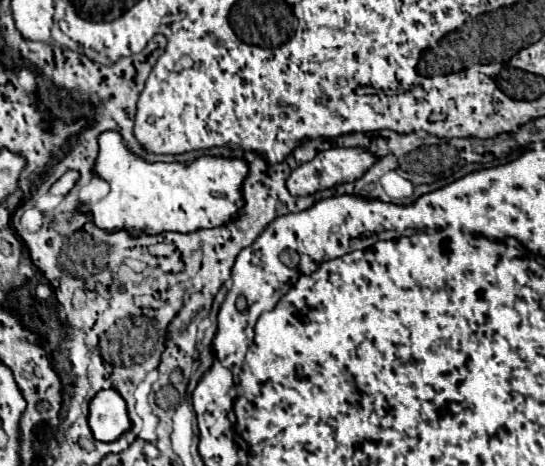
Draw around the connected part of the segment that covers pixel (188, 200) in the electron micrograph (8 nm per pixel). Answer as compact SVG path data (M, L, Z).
M103 132L99 136L99 156L95 162L95 174L111 182L111 192L97 204L83 204L83 212L93 212L95 224L105 230L129 230L133 236L139 234L159 234L159 232L195 232L199 228L215 228L231 220L235 212L243 206L241 198L241 182L247 176L247 162L237 158L215 158L203 156L195 160L191 166L183 166L179 162L155 162L149 164L135 154L127 152L121 136L117 132Z

